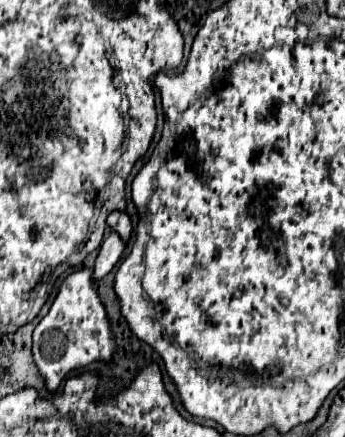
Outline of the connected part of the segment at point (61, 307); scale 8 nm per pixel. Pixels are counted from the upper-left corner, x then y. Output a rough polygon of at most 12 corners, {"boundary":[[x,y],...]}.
{"boundary":[[91,269],[63,281],[35,327],[33,359],[55,391],[111,361],[115,341]]}

